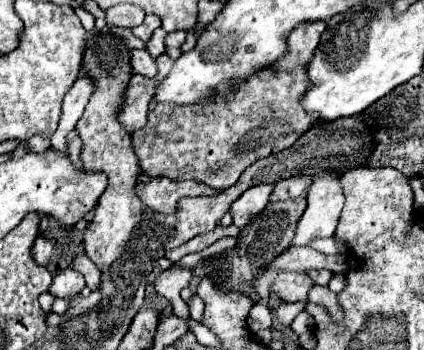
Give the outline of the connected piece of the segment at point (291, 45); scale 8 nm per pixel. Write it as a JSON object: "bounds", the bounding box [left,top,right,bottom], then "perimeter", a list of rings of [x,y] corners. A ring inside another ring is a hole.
{"bounds":[273,21,323,71],"perimeter":[[[307,21],[297,25],[287,37],[287,53],[273,67],[279,71],[295,69],[297,65],[309,65],[313,59],[313,51],[319,45],[319,37],[323,33],[323,21]]]}

